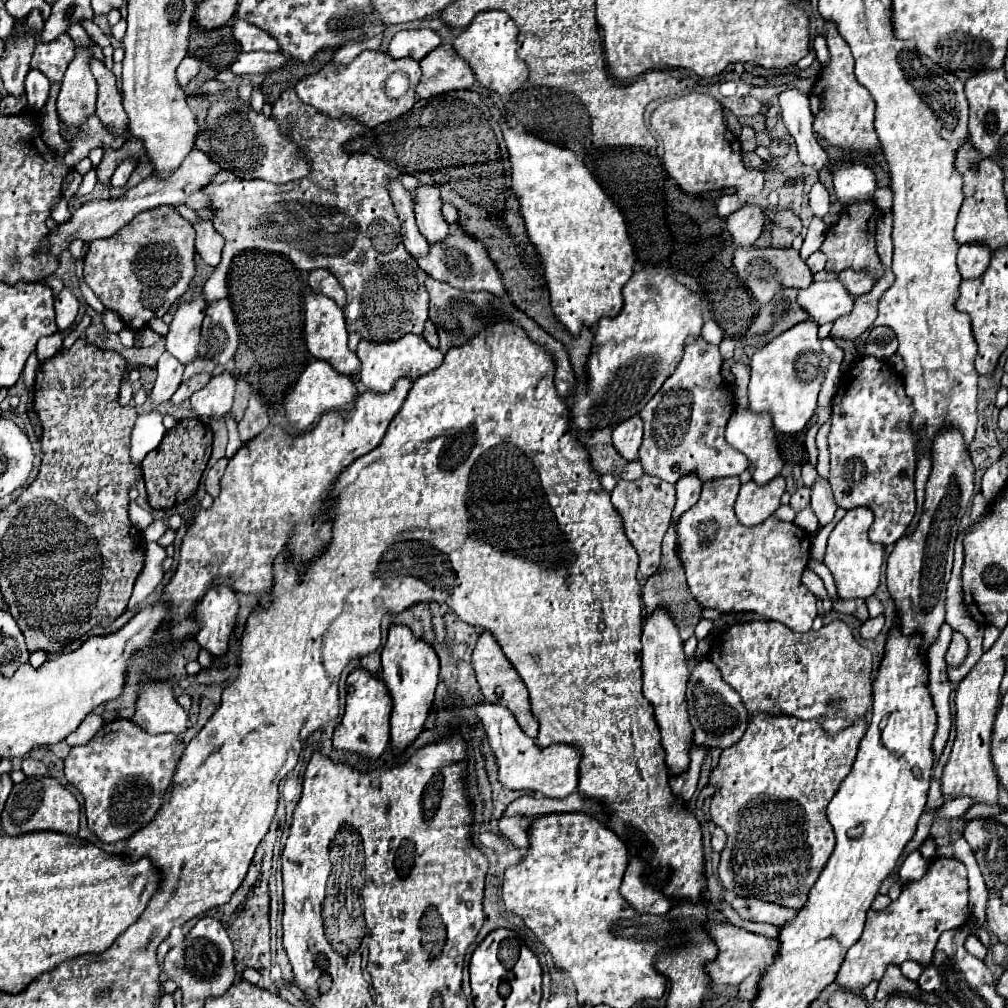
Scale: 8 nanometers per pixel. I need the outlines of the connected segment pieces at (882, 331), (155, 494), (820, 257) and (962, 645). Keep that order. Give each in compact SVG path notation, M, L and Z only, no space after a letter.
M887 326L871 328L871 334L865 344L865 354L877 356L879 360L889 360L897 352L897 336Z
M197 418L181 420L175 424L173 430L165 432L161 444L155 450L151 450L141 462L151 508L171 508L173 504L183 502L195 494L201 474L211 456L211 444L213 444L211 428Z
M815 252L815 254L811 254L809 258L807 258L807 266L809 266L809 270L811 272L819 272L819 270L823 270L825 268L825 254L823 252Z
M953 632L951 646L949 646L947 654L945 654L945 660L947 660L947 664L959 666L959 664L965 660L965 656L967 656L967 640L965 640L965 636L961 636L961 634Z

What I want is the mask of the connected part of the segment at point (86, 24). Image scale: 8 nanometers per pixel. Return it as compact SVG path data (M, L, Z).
M85 20L80 22L87 34L92 37L93 41L97 43L101 48L105 48L111 45L110 39L106 36L100 28L93 22L93 20Z

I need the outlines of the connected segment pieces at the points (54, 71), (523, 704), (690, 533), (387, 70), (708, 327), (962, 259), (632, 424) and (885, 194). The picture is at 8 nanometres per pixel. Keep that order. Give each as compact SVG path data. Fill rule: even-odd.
M67 34L59 36L51 44L43 44L37 38L37 48L31 60L31 68L41 70L49 80L61 82L65 68L69 66L73 56L75 56L75 44Z
M483 632L475 650L473 650L473 666L475 666L475 672L477 672L477 682L479 682L479 688L481 688L481 694L485 698L485 702L493 702L493 704L503 704L507 706L513 716L517 718L519 726L525 730L527 736L535 738L537 736L537 718L531 714L531 704L529 704L529 696L527 696L527 688L523 684L523 680L517 676L515 668L509 664L507 656L501 652L501 646L497 644L495 636L491 632Z
M737 476L705 482L699 502L677 524L677 538L681 540L679 558L687 572L689 590L701 608L757 612L795 632L811 630L817 616L817 598L801 582L801 574L809 562L811 536L793 522L783 522L777 516L769 516L759 526L743 526L733 512L739 486Z
M365 50L345 66L327 64L319 72L305 76L295 86L295 90L303 102L315 106L319 112L323 112L327 116L339 118L343 114L349 114L349 116L353 116L353 118L357 118L363 124L373 128L377 124L397 120L399 116L407 114L415 106L415 102L417 102L415 100L415 86L417 86L419 78L421 78L421 68L419 68L419 62L415 62L413 58L391 60L385 52ZM393 72L403 72L409 78L409 90L399 98L389 98L385 94L385 80Z
M708 319L703 325L701 336L707 342L719 346L724 338L724 332L713 319Z
M963 244L959 248L959 256L957 256L957 264L959 264L959 272L965 280L973 280L979 278L991 260L991 252L985 244Z
M639 416L627 418L625 422L621 422L613 430L613 446L629 462L639 460L637 452L639 452L639 446L641 446L641 438L643 438L643 424L641 424Z
M877 188L875 190L875 196L873 196L873 202L877 204L877 208L881 208L881 210L891 210L891 202L893 202L893 198L891 198L891 188Z

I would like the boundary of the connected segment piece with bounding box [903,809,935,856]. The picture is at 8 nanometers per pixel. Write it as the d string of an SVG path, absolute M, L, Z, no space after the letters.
M931 809L928 812L923 812L918 821L917 829L913 838L907 843L907 845L904 848L903 851L904 856L907 856L915 848L919 848L923 844L923 842L925 841L929 834L929 830L933 823L934 813L935 813L934 809Z

